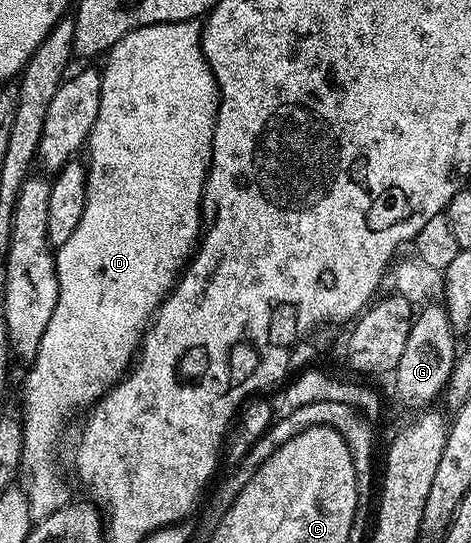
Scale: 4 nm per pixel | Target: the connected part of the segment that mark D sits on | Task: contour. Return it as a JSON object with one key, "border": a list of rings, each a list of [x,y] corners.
{"border":[[[199,20],[195,21],[175,21],[174,23],[158,23],[157,25],[147,25],[141,29],[130,31],[125,37],[120,40],[113,49],[108,50],[106,60],[108,62],[102,65],[102,72],[100,78],[102,79],[102,91],[100,92],[100,102],[98,103],[98,119],[94,123],[92,133],[88,137],[88,144],[86,146],[86,154],[88,153],[89,161],[86,161],[86,184],[84,187],[84,198],[86,199],[86,207],[82,211],[82,220],[78,222],[78,228],[75,229],[74,235],[70,235],[70,239],[66,239],[66,243],[62,243],[55,250],[54,256],[56,259],[56,274],[58,275],[58,303],[54,307],[54,315],[50,315],[50,323],[46,323],[46,332],[42,335],[42,343],[38,343],[38,351],[36,352],[36,360],[31,362],[28,373],[28,378],[24,381],[24,413],[22,412],[22,433],[24,435],[24,450],[20,456],[20,468],[26,474],[28,472],[28,485],[26,484],[26,492],[28,495],[28,510],[32,516],[33,522],[46,519],[50,515],[54,515],[54,511],[58,511],[63,505],[69,504],[70,497],[64,490],[64,481],[56,474],[56,461],[52,457],[48,457],[48,452],[56,445],[56,440],[60,437],[60,432],[64,429],[64,424],[71,419],[72,413],[76,413],[79,409],[83,411],[91,410],[92,407],[100,400],[104,394],[109,393],[111,389],[115,388],[122,380],[124,375],[128,372],[130,366],[133,364],[134,358],[137,356],[140,343],[144,339],[144,333],[147,332],[149,325],[152,324],[156,310],[160,308],[164,300],[172,292],[172,288],[177,283],[181,273],[184,272],[189,261],[192,260],[192,254],[198,248],[198,242],[202,236],[202,206],[204,204],[204,184],[208,178],[208,168],[212,162],[212,132],[216,126],[216,112],[220,106],[220,88],[216,86],[216,80],[212,74],[212,68],[208,66],[208,61],[204,57],[204,52],[200,46],[200,30],[202,28]]]}

